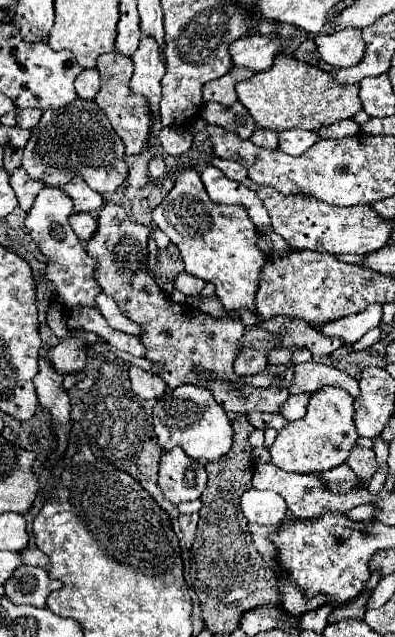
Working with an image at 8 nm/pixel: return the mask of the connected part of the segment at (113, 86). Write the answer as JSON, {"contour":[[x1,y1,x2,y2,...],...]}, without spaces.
{"contour":[[109,52,109,54,101,54,97,58,97,70,101,74,101,90,95,96,95,102,107,114,107,118,113,124,113,130,123,140,125,154,127,156,129,154,141,154,143,146,147,146,147,138,149,138,149,130,151,130,151,118,149,118,145,98,135,96,129,90,129,80,133,76,133,62,129,58,119,56,117,52]]}

